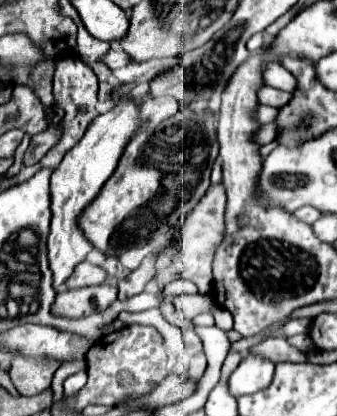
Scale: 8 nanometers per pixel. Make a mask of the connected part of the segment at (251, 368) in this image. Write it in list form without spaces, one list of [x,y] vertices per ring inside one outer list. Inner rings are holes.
[[[248,354],[230,374],[230,394],[234,398],[242,394],[254,394],[264,386],[270,386],[272,376],[274,376],[274,362],[262,356]]]

